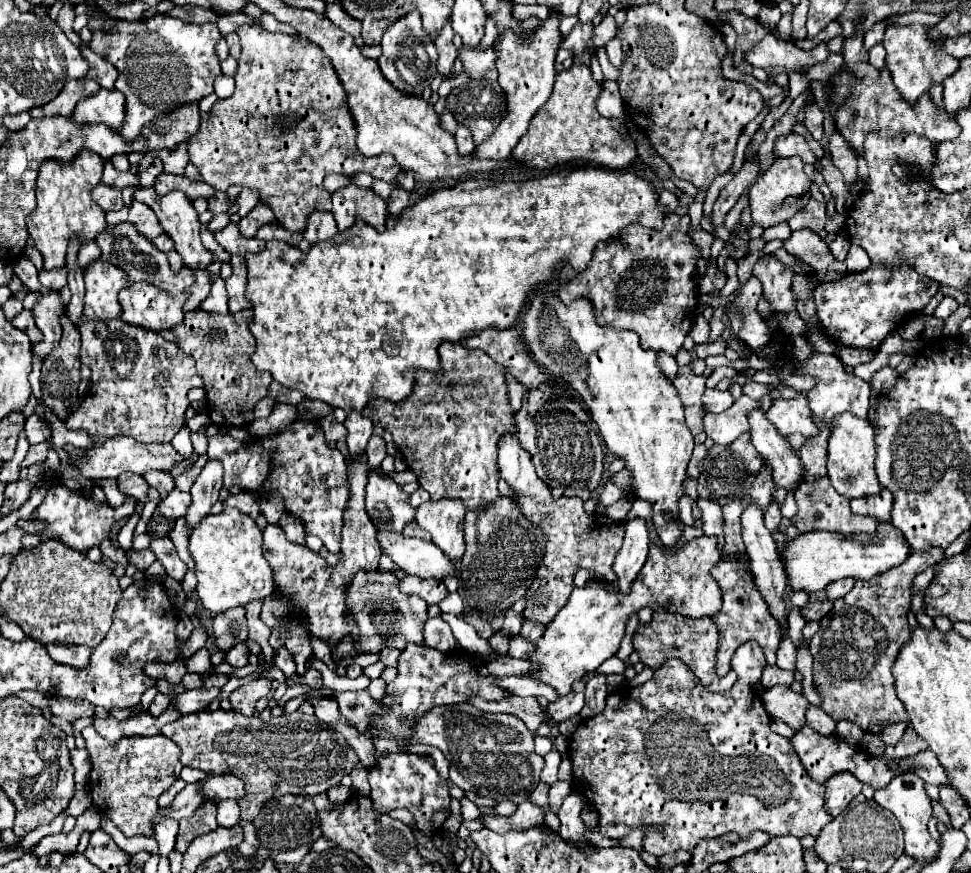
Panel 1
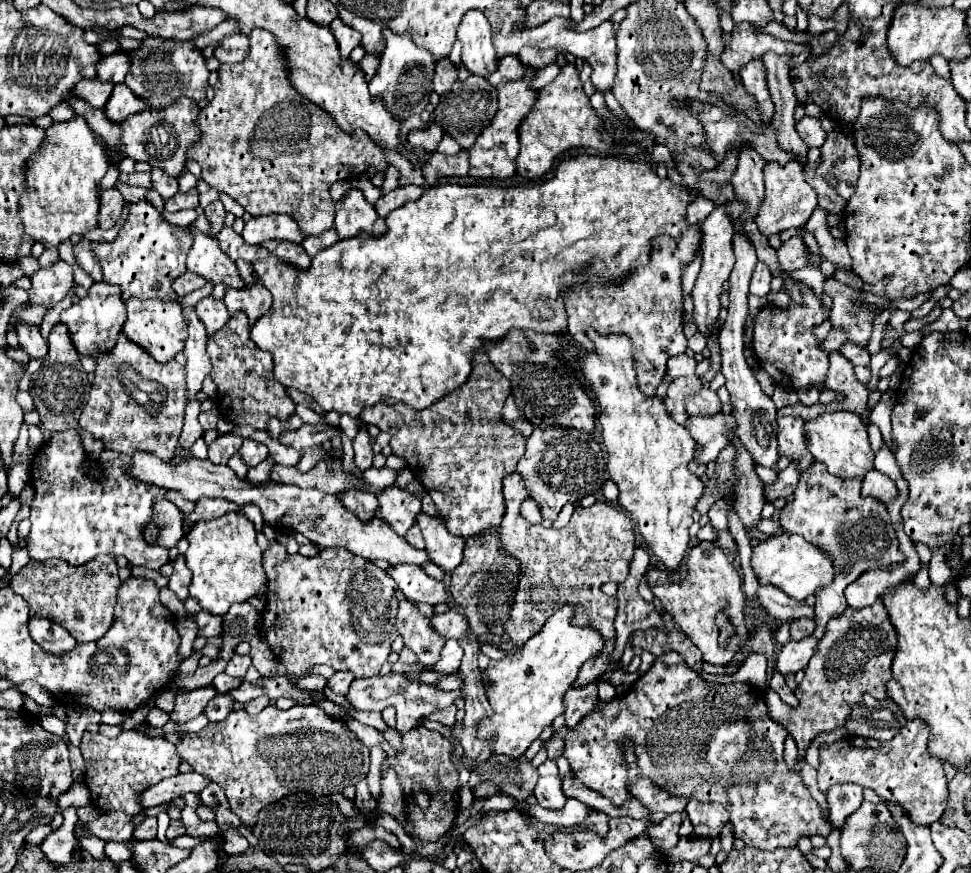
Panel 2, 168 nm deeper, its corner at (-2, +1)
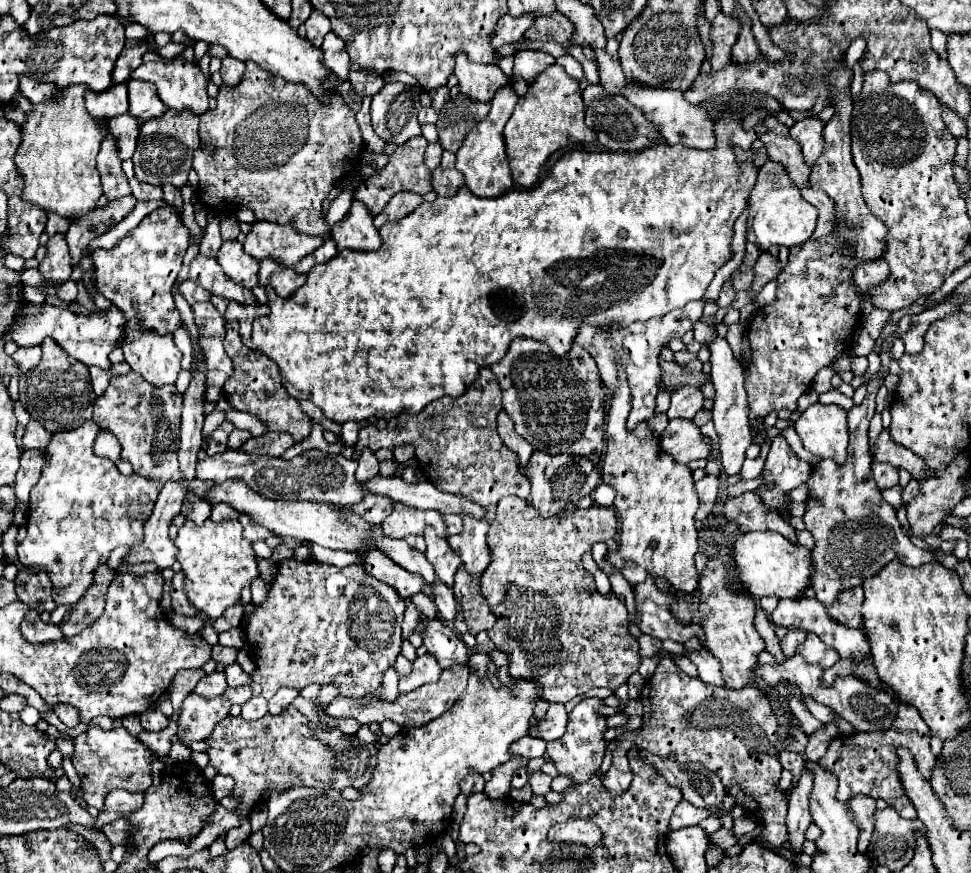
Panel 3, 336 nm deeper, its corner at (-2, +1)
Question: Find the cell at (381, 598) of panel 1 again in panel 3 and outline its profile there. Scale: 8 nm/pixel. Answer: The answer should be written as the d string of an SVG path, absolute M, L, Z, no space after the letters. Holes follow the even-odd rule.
M430 620L426 622L426 630L422 632L424 646L428 648L428 654L432 654L442 668L450 668L454 664L464 664L468 666L470 656L466 644L456 638L456 632L448 624L440 624L440 620ZM458 640L458 646L456 646Z

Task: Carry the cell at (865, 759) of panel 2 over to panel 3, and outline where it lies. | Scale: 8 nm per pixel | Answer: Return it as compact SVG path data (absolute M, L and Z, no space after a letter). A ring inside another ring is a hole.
M900 704L900 712L898 712L894 724L888 730L858 732L858 734L852 734L852 736L840 734L832 740L832 744L828 746L826 756L820 760L820 764L838 778L840 784L838 784L836 798L840 802L848 802L848 798L854 798L856 794L864 794L864 796L870 796L874 800L882 798L902 818L914 820L916 818L916 808L910 802L910 798L906 798L906 794L902 790L902 782L896 774L896 760L898 760L896 748L906 746L914 754L916 764L920 766L924 778L930 778L932 770L936 766L936 756L930 750L930 738L928 736L932 736L932 734L928 734L928 724L922 720L918 710L910 704Z

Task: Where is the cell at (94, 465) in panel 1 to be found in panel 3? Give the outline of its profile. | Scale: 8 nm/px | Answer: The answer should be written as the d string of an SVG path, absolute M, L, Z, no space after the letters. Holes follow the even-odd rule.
M228 480L224 484L216 484L208 498L210 504L220 504L226 502L228 506L236 508L238 512L246 512L252 516L254 522L260 526L276 532L278 536L290 536L302 542L314 542L324 548L332 550L346 550L346 552L358 552L364 550L366 546L374 546L370 542L370 524L364 522L358 514L354 514L350 508L338 508L334 504L318 504L318 502L286 502L286 500L270 500L248 486L240 480Z

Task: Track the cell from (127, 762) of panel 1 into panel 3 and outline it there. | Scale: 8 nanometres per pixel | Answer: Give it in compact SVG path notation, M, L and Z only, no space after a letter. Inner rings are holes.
M90 726L72 742L74 742L72 762L82 780L84 800L88 806L102 808L102 800L114 788L124 788L128 792L146 792L152 786L152 778L150 778L152 752L146 746L142 746L134 736L130 736L126 728L118 726L106 732L98 726Z

